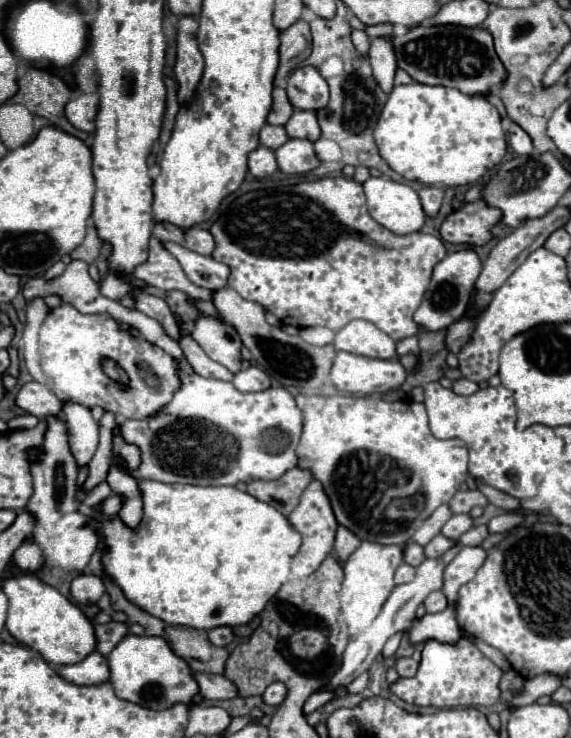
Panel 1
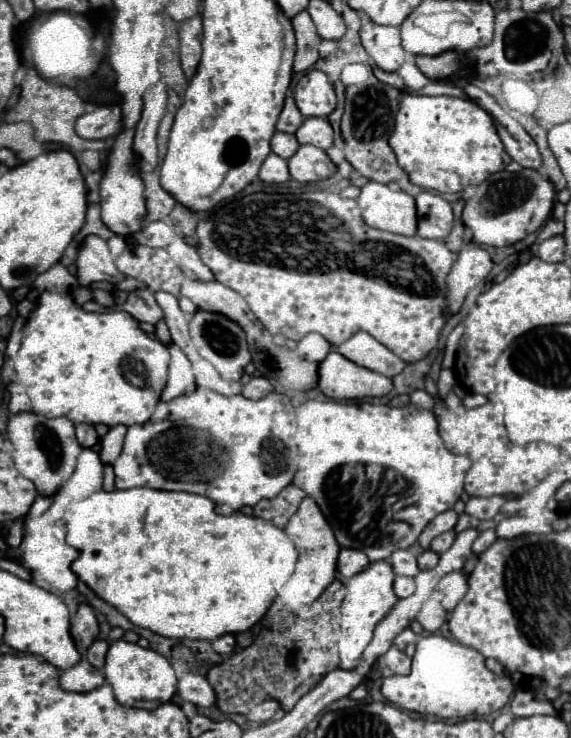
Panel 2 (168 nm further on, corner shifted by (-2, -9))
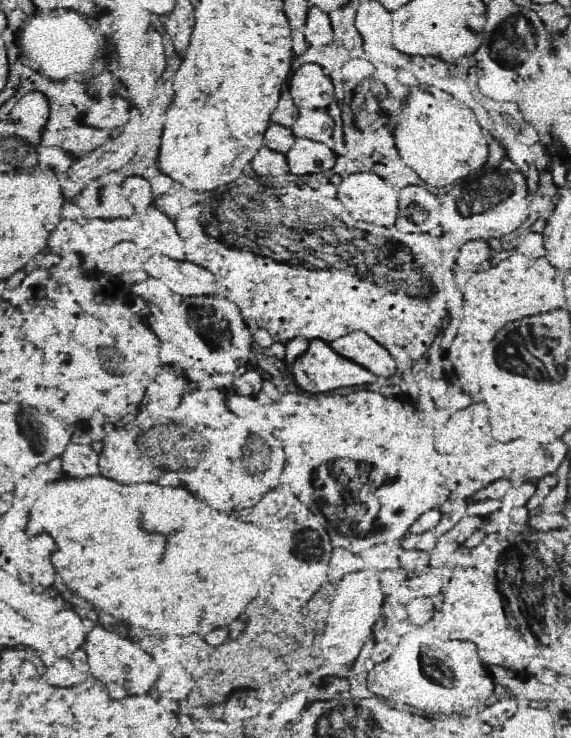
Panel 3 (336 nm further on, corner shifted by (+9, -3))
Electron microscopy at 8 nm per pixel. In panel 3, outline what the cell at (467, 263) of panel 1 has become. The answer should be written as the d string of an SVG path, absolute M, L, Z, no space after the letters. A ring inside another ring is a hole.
M471 241L459 249L459 259L473 267L481 265L485 259L489 259L489 255L491 255L491 247L487 241Z

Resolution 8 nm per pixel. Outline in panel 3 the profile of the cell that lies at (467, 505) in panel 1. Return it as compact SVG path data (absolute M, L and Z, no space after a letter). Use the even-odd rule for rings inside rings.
M499 479L499 481L493 481L489 487L483 487L481 491L477 491L477 495L473 495L471 499L503 499L509 487L511 487L511 481Z

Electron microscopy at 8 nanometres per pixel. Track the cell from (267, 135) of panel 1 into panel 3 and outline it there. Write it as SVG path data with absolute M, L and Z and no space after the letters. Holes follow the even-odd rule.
M269 123L269 127L265 127L263 141L265 141L265 147L267 149L277 151L277 153L287 153L293 147L295 137L293 137L291 129L281 127L277 123Z

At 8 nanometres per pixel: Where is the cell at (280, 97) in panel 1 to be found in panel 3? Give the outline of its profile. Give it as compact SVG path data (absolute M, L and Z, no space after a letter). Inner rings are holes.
M283 89L281 97L279 97L279 103L277 103L277 107L275 107L273 115L271 115L271 121L277 123L277 125L283 125L283 127L291 127L295 117L297 117L297 109L293 105L293 99L291 99L289 91Z

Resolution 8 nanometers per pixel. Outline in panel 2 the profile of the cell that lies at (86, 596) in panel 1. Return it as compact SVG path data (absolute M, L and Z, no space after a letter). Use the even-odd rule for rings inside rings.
M80 605L78 613L72 619L72 627L70 627L72 639L76 643L76 649L80 655L86 653L86 649L96 641L98 637L98 621L92 613L90 605Z

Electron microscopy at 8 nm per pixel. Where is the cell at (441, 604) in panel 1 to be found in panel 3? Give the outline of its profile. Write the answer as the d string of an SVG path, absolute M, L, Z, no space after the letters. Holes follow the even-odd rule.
M417 597L415 601L409 603L409 621L417 627L421 627L425 621L429 621L435 615L433 603L429 597Z

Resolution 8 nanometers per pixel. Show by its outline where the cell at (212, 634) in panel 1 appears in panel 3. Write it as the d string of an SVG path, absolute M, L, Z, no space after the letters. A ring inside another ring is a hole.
M219 627L219 629L215 629L215 631L211 631L211 633L205 635L205 641L209 645L213 645L213 647L225 643L227 639L229 639L229 627Z

